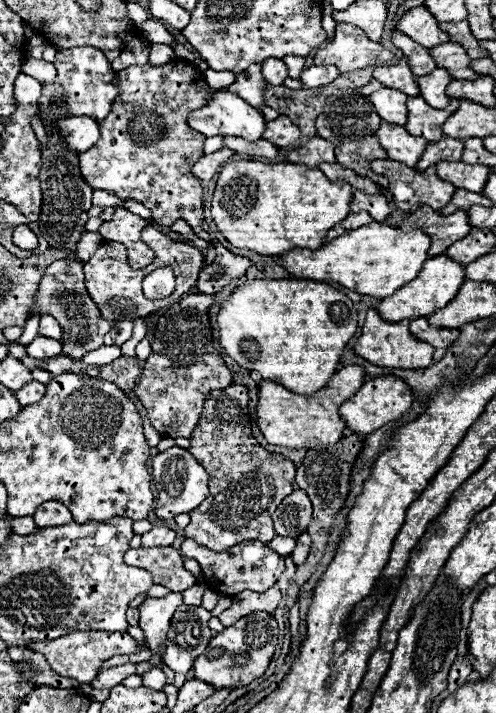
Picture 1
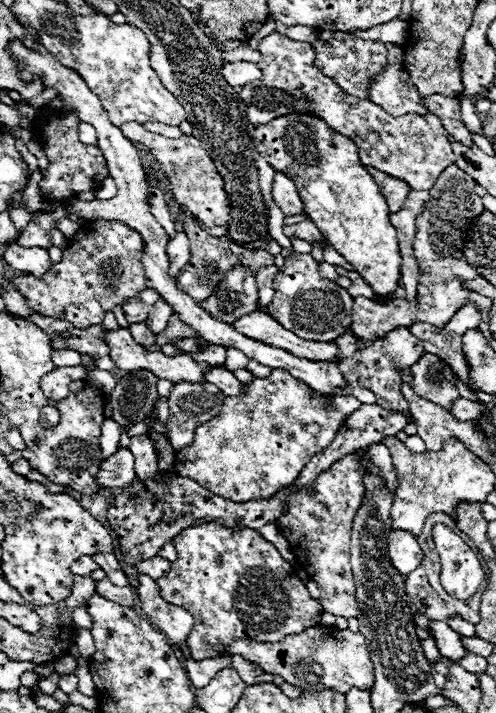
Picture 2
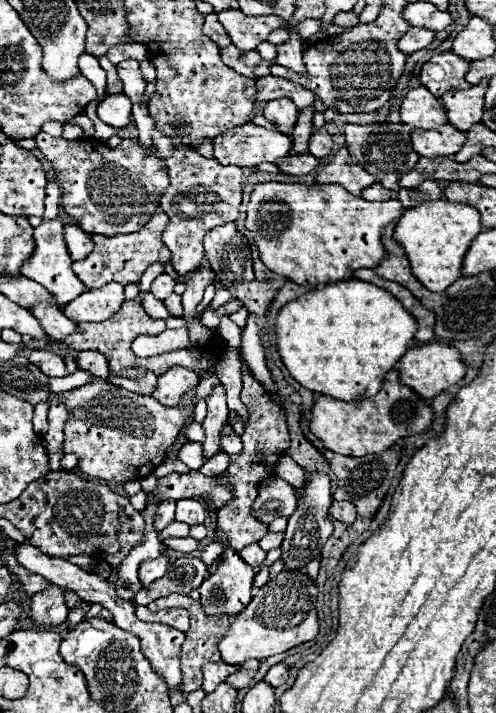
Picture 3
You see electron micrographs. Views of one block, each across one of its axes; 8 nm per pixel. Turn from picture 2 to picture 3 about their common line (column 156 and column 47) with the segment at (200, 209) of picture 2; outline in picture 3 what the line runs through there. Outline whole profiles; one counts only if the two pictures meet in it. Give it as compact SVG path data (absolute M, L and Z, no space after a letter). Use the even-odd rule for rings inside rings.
M38 134L36 148L42 152L42 156L50 162L50 168L54 170L54 176L58 180L58 186L62 190L62 212L72 218L82 230L102 236L118 236L118 234L132 234L138 232L152 216L152 212L160 210L160 196L168 188L168 172L156 156L150 156L150 152L140 146L136 140L122 140L120 146L110 148L98 138L80 138L80 140L66 140L66 138L54 138L48 134Z

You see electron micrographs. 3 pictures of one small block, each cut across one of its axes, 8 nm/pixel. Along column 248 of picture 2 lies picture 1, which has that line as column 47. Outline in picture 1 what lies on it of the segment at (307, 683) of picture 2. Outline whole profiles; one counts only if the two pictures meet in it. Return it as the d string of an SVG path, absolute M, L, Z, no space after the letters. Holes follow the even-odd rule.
M78 630L78 632L70 632L68 636L56 638L56 640L28 642L26 648L44 654L56 674L66 676L66 678L74 678L80 684L90 684L94 680L96 672L100 670L100 666L106 660L110 660L112 656L134 654L134 652L142 650L142 646L130 634L126 634L126 632L102 632L102 630Z

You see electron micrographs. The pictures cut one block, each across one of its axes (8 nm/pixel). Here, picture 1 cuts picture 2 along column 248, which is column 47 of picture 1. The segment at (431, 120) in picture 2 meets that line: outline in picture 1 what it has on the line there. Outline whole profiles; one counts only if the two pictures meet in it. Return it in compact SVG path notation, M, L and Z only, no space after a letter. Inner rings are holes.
M57 48L54 66L58 70L58 76L52 86L42 84L38 114L44 116L44 120L52 120L52 112L40 112L40 104L60 104L70 112L70 116L90 116L94 120L104 120L104 116L108 116L112 110L116 96L120 96L120 88L114 84L114 70L110 68L104 52L98 48Z

